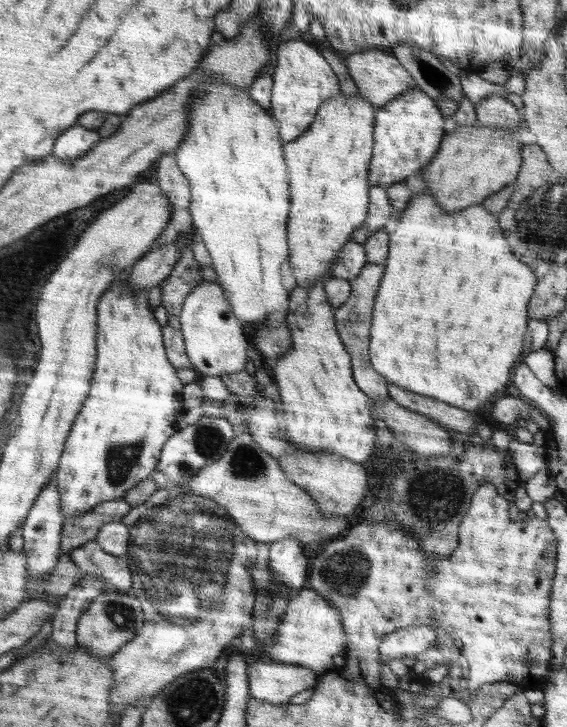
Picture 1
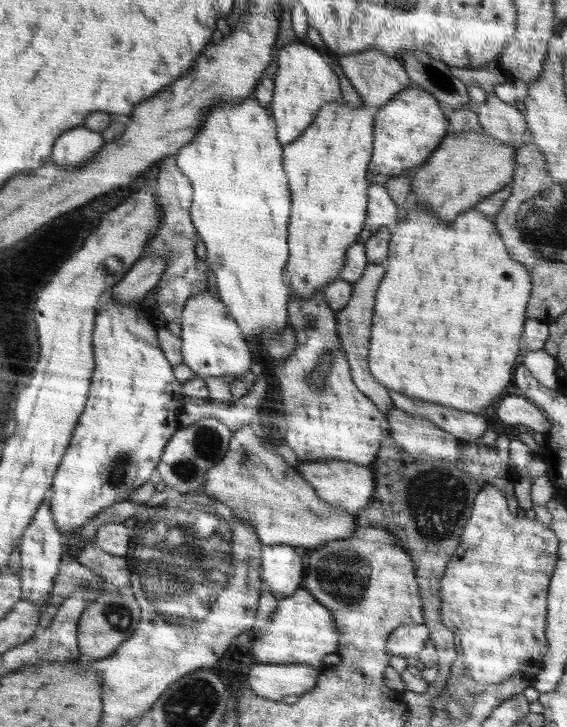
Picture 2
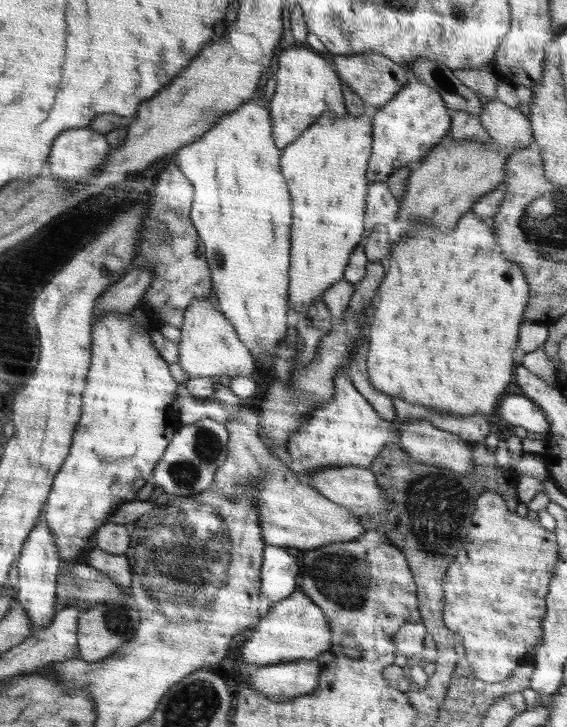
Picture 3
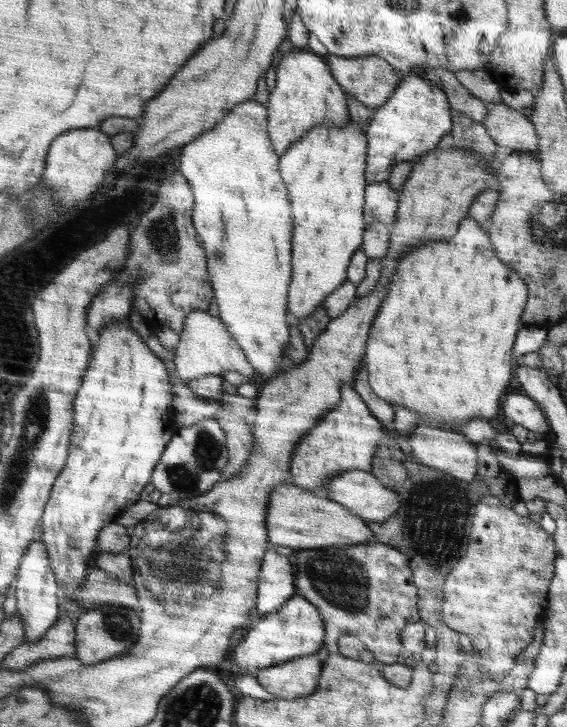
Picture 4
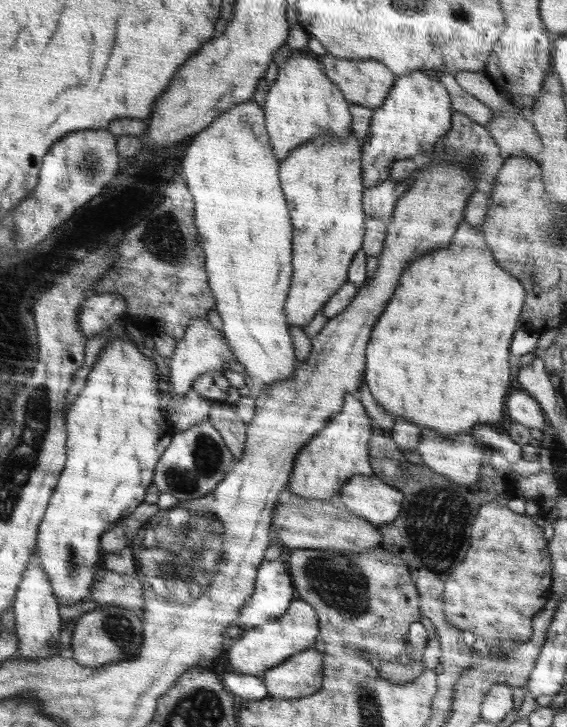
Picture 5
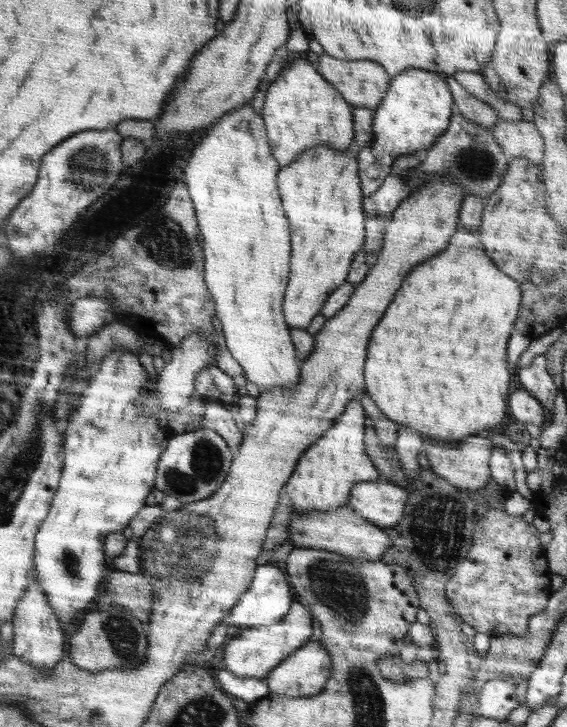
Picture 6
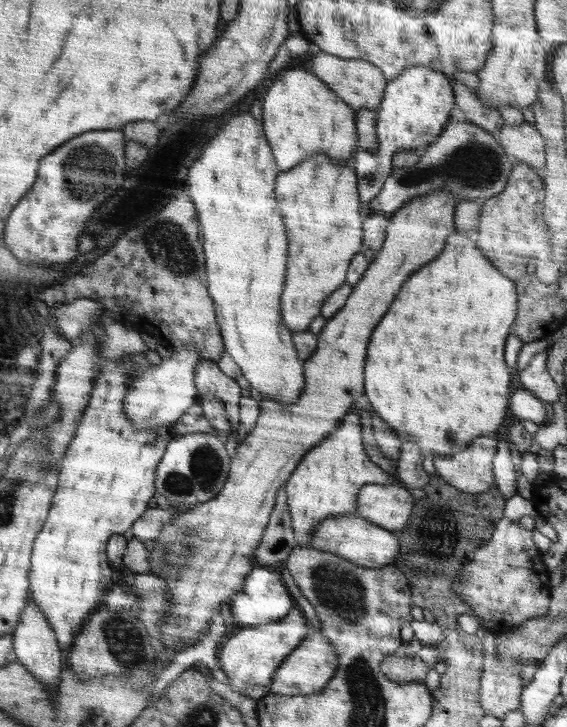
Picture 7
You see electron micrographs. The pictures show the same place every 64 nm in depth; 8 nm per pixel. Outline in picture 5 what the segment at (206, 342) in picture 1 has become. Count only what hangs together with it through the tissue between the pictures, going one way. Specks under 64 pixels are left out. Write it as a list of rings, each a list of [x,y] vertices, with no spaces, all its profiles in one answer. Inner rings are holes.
[[[202,318],[192,320],[188,324],[184,336],[177,341],[174,354],[171,357],[171,363],[169,364],[168,375],[163,377],[165,404],[168,402],[182,402],[186,392],[192,388],[194,380],[206,371],[224,371],[224,365],[230,359],[238,361],[224,334],[213,328],[208,320],[202,320]]]

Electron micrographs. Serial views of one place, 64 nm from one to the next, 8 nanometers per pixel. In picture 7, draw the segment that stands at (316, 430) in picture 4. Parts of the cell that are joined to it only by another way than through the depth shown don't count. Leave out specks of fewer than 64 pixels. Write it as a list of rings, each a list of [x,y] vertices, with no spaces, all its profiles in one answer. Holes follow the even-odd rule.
[[[353,408],[324,441],[303,457],[285,484],[287,506],[298,547],[310,547],[312,534],[325,519],[357,514],[358,492],[365,485],[396,483],[393,476],[368,459],[361,434],[360,416]]]

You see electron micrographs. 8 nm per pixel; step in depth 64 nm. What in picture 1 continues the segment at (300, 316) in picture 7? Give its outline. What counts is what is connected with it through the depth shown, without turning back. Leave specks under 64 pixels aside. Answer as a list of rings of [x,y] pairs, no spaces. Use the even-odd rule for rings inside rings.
[[[340,94],[326,100],[312,124],[296,140],[284,143],[284,162],[289,176],[290,208],[288,216],[287,246],[288,264],[292,276],[300,288],[312,288],[318,280],[333,278],[330,266],[338,260],[338,252],[350,241],[354,230],[366,220],[370,206],[367,179],[368,167],[373,151],[373,128],[376,108],[372,107],[360,94],[346,97]]]

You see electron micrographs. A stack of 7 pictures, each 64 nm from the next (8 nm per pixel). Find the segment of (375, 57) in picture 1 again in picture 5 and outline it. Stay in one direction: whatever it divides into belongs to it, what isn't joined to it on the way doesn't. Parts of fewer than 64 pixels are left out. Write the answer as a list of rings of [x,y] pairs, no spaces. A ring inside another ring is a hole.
[[[326,53],[324,58],[319,59],[324,74],[336,84],[346,101],[372,110],[379,108],[384,103],[397,78],[386,68],[385,64],[374,59],[346,60],[330,53]]]

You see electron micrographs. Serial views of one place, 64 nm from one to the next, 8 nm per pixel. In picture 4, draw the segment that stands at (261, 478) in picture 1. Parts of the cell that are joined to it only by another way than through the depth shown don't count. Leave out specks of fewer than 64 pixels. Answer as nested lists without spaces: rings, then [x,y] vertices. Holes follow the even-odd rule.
[[[222,405],[218,414],[214,415],[214,420],[220,424],[226,440],[227,452],[229,453],[228,465],[223,469],[220,482],[229,480],[245,466],[252,447],[252,428],[244,422],[244,418],[232,413],[227,405]],[[290,478],[272,492],[266,516],[266,531],[271,547],[288,546],[293,550],[366,544],[375,534],[367,522],[351,514],[344,506],[320,494],[296,487]]]

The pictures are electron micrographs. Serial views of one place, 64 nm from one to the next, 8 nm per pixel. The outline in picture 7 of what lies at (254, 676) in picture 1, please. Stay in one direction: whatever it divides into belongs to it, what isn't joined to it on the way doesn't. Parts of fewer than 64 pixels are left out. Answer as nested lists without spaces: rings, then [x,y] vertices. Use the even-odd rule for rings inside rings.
[[[310,630],[304,640],[276,668],[269,691],[281,695],[313,695],[319,693],[334,676],[338,668],[338,655],[332,643],[322,633]]]

